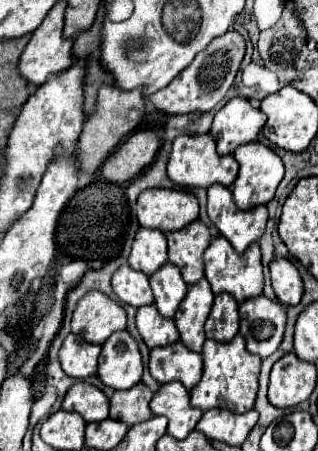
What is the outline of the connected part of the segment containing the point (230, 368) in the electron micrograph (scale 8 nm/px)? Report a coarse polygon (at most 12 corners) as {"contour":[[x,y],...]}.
{"contour":[[237,334],[205,340],[191,406],[245,414],[261,358]]}

